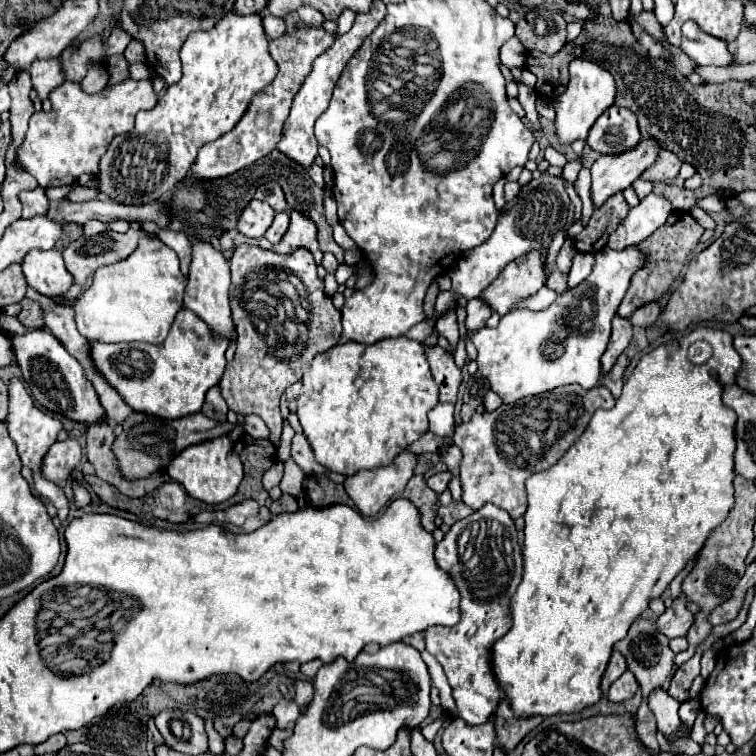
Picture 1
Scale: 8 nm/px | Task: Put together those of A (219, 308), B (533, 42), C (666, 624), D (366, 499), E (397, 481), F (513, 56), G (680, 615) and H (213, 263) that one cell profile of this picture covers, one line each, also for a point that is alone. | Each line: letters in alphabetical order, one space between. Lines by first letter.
A H
B
C G
D E
F

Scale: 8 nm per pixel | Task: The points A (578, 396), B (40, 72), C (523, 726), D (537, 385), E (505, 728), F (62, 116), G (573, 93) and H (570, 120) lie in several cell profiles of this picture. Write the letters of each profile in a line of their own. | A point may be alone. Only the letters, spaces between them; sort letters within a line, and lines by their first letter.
A
B
C E
D
F
G H

